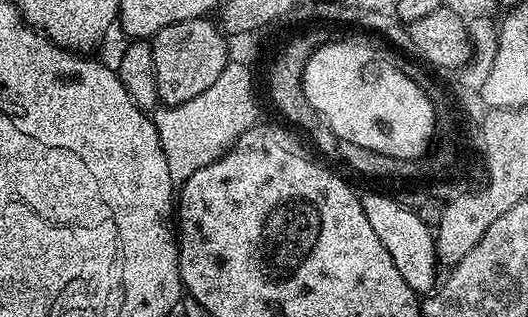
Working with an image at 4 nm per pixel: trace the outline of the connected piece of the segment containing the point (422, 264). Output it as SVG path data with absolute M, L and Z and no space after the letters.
M363 194L361 201L368 225L372 225L376 237L380 237L380 245L388 249L388 257L392 257L396 269L400 269L400 277L404 277L404 281L408 281L410 288L417 291L419 296L429 296L439 282L440 272L438 251L434 248L435 232L395 196L393 199L390 195Z

